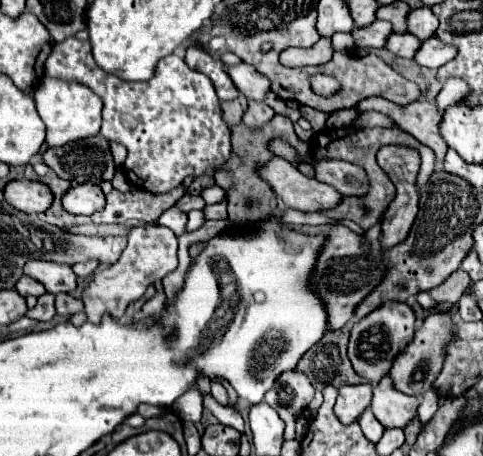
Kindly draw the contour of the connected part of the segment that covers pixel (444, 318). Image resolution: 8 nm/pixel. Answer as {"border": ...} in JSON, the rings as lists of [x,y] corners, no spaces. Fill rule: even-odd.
{"border":[[[430,313],[428,319],[424,321],[424,325],[414,333],[414,339],[408,343],[408,347],[398,355],[398,359],[394,359],[394,365],[388,373],[394,387],[404,395],[422,397],[432,387],[434,379],[438,377],[438,373],[442,369],[446,345],[450,343],[450,339],[452,339],[452,317],[450,317],[450,313]]]}

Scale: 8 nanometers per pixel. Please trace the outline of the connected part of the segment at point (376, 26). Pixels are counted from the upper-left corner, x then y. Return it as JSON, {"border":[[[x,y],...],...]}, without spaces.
{"border":[[[374,21],[368,27],[360,27],[352,31],[356,47],[384,47],[390,33],[392,33],[392,25],[386,21]]]}

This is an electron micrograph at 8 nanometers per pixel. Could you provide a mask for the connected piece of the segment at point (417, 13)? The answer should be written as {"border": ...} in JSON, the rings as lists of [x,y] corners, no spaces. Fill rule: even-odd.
{"border":[[[420,7],[410,11],[408,15],[408,33],[416,35],[418,39],[430,39],[436,35],[438,29],[438,17],[432,15],[430,7]]]}

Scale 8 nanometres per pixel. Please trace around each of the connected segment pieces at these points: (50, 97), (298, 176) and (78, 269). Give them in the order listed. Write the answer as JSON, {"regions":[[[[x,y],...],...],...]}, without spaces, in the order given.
{"regions":[[[[44,77],[34,91],[34,101],[36,101],[38,115],[46,125],[46,141],[50,147],[60,147],[68,141],[92,137],[92,135],[98,135],[100,131],[102,99],[94,91],[90,91],[90,87],[78,81]]],[[[272,157],[260,175],[270,183],[282,205],[298,211],[322,213],[334,209],[344,199],[334,187],[302,175],[292,163],[280,157]]],[[[86,261],[86,263],[76,263],[76,265],[72,265],[72,269],[74,269],[74,273],[76,273],[78,277],[90,277],[98,265],[100,265],[98,261]]]]}

